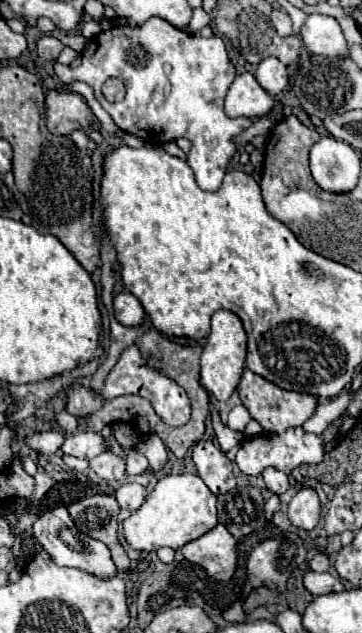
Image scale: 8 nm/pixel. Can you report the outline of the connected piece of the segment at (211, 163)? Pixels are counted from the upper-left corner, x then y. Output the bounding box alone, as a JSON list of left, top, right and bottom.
[55,16,251,192]

